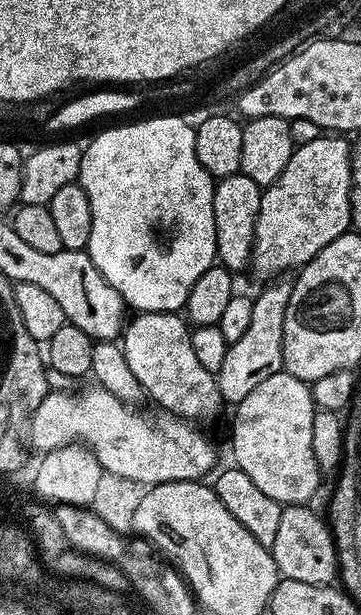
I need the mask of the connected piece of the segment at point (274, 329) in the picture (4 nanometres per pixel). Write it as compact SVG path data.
M279 277L268 282L264 286L268 287L260 295L254 296L253 318L249 320L249 329L238 341L229 344L225 353L225 361L217 372L219 392L224 404L237 405L241 401L245 401L245 397L249 397L249 393L253 393L253 389L257 389L257 385L261 385L261 381L265 381L265 377L273 377L277 372L284 370L283 330L285 329L285 309L289 305L289 297L291 296L291 284L290 278Z

